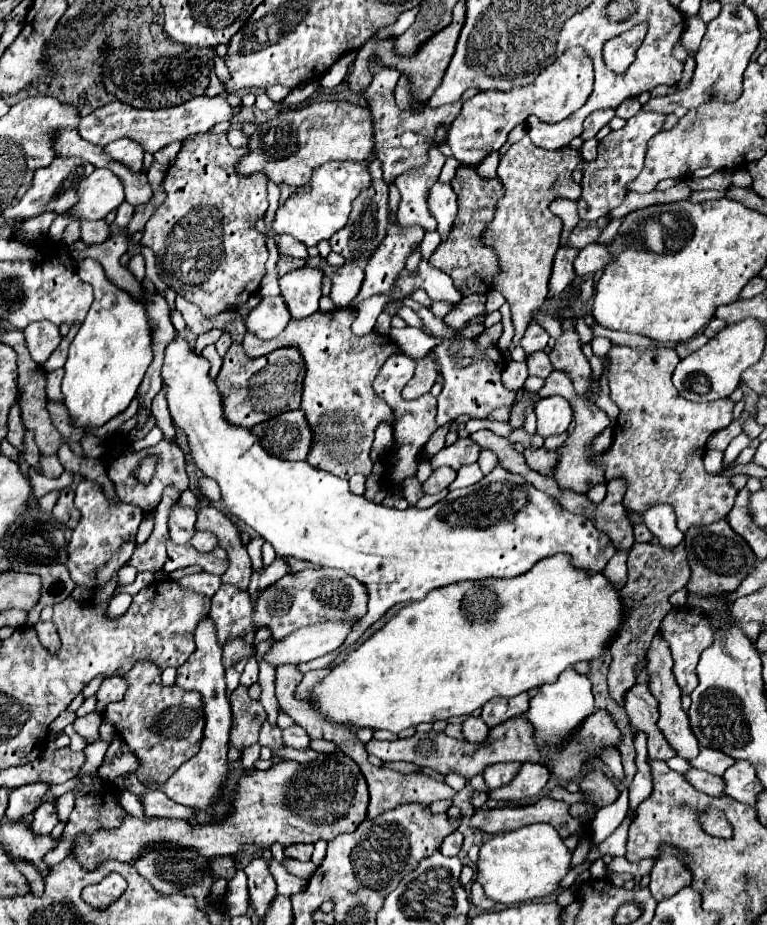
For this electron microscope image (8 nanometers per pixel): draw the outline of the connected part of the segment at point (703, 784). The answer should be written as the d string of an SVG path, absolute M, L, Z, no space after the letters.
M691 768L685 776L691 784L697 786L697 790L709 794L709 796L725 796L725 780L707 772L699 772L695 768Z

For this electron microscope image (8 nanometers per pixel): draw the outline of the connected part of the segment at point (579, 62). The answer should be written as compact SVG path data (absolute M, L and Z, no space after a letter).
M571 48L555 64L543 70L533 84L525 88L513 88L509 92L477 92L471 100L463 102L459 118L447 130L447 144L461 164L479 164L489 152L499 150L505 144L507 134L529 114L535 114L543 122L559 122L573 114L577 108L581 108L591 90L591 58L587 58L583 48Z

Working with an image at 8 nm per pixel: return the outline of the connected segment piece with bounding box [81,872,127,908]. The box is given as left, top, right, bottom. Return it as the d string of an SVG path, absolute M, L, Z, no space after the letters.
M113 872L113 874L107 874L101 882L89 884L81 896L87 900L87 904L91 904L95 908L103 908L103 906L109 906L111 902L115 902L115 898L119 898L119 894L123 894L125 886L127 886L125 878L119 876L117 872Z

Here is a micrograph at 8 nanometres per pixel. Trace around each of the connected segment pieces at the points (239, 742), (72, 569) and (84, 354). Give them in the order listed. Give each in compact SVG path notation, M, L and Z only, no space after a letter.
M237 686L231 694L233 726L229 746L243 752L248 746L259 742L259 732L267 715L261 704L247 694L247 686Z
M81 480L75 490L75 508L81 512L81 520L77 528L71 534L71 540L67 544L67 570L71 580L77 586L85 586L89 590L95 590L103 584L107 584L119 568L129 564L133 550L135 550L135 534L139 528L139 522L143 518L143 510L137 506L125 504L125 502L107 502L103 498L103 492L99 490L97 482Z
M79 262L77 274L83 278L83 282L93 286L95 300L69 346L69 358L65 362L63 376L63 396L73 424L85 428L101 426L129 406L147 366L153 360L153 330L145 306L121 288L113 286L97 262Z

